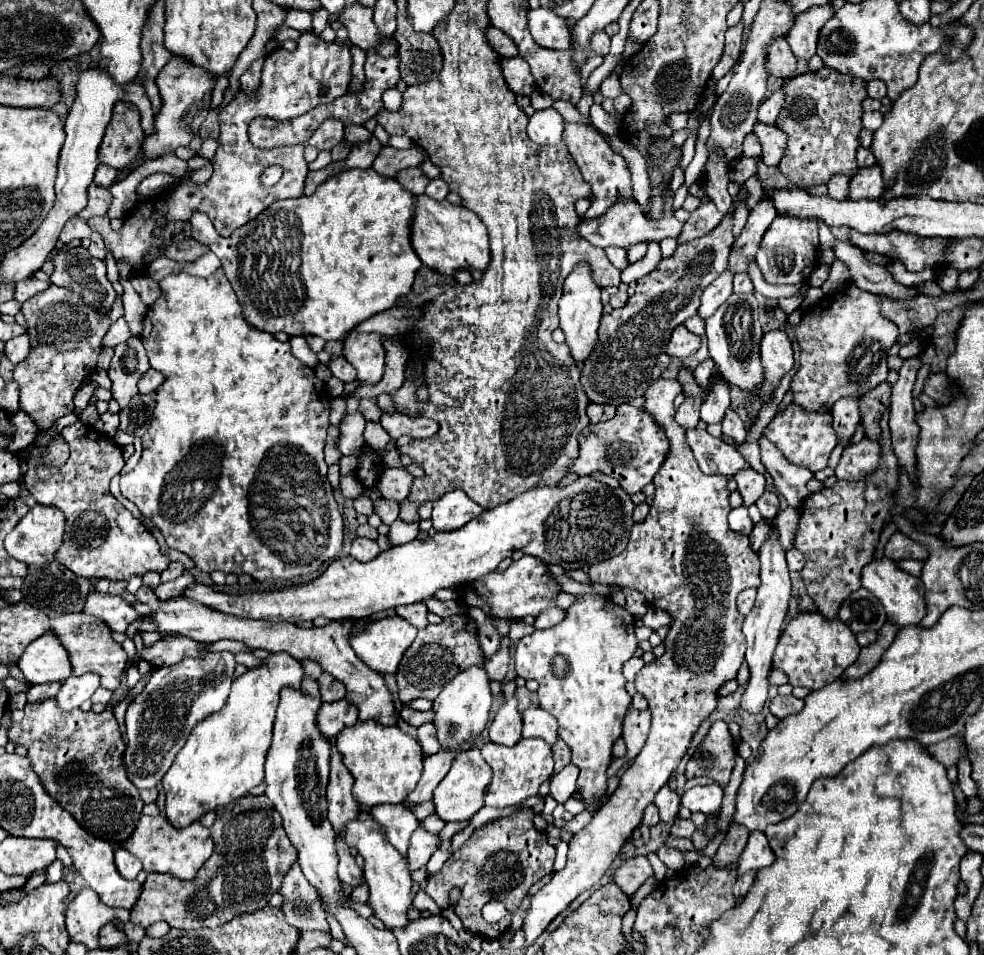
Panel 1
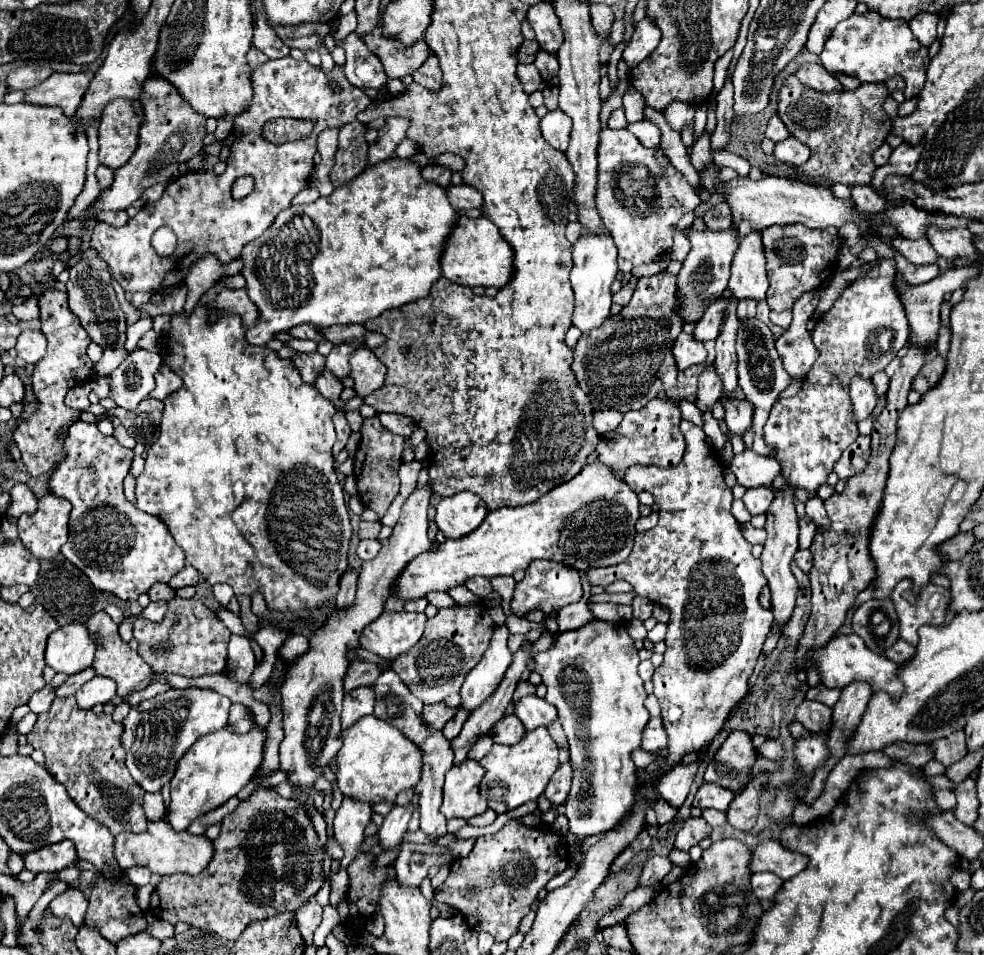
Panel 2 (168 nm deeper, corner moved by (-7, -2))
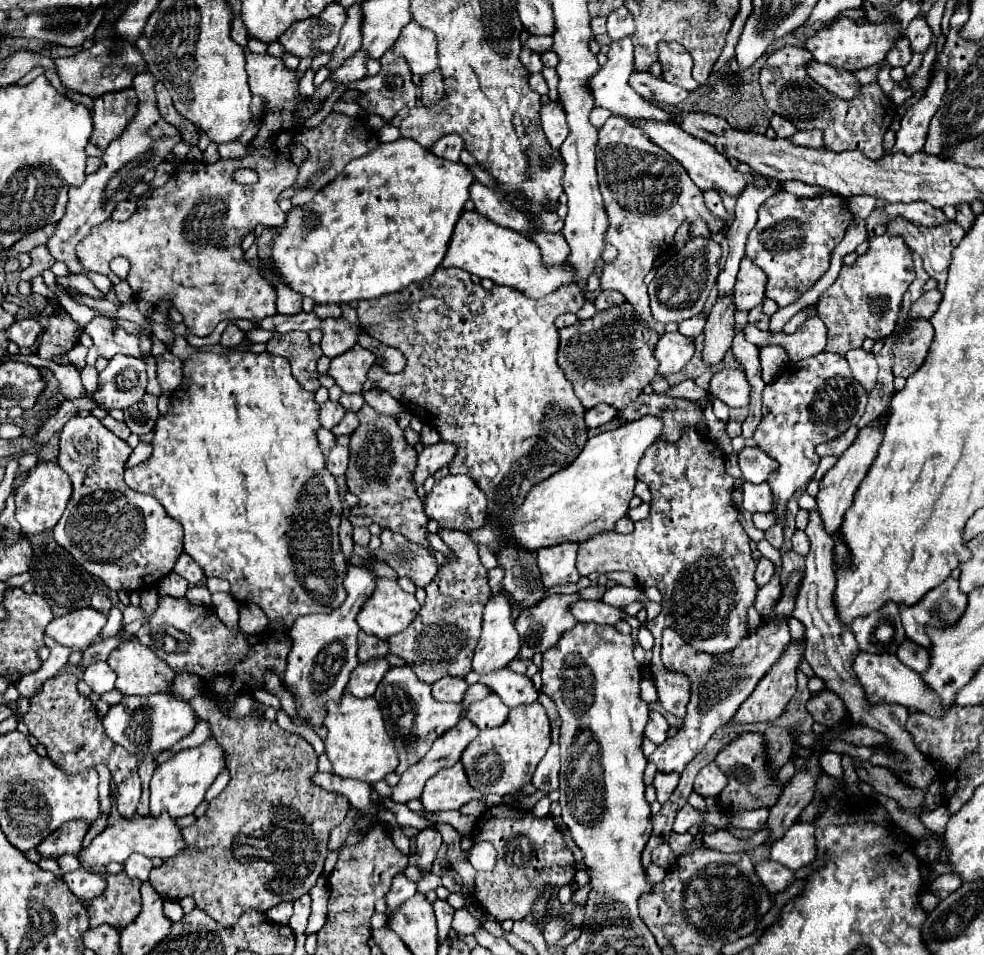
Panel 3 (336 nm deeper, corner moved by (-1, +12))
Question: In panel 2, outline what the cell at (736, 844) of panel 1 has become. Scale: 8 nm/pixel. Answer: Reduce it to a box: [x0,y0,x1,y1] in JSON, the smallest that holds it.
[726,774,766,832]

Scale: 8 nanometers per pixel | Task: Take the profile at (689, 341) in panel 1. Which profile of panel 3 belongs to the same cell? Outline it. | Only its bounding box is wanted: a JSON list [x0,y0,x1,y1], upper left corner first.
[654,332,694,376]

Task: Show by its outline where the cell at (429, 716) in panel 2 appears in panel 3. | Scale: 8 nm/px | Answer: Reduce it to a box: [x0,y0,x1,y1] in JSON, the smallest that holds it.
[432,678,468,702]

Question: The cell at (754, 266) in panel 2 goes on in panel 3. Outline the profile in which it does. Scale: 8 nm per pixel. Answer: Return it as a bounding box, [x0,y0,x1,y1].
[734,256,766,312]

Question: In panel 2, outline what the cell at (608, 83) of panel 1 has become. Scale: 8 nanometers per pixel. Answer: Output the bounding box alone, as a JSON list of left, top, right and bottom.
[622,86,646,124]

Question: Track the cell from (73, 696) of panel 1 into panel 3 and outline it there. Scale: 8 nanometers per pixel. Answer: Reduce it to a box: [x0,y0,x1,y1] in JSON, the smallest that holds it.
[84,662,116,694]

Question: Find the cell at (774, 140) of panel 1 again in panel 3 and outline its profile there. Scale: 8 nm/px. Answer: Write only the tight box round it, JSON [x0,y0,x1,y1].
[790,130,824,148]

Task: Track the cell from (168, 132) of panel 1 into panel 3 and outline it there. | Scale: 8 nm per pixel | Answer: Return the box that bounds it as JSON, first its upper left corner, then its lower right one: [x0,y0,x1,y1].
[46,72,180,294]

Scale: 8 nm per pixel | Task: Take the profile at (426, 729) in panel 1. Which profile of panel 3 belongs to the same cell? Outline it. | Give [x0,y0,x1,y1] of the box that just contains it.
[462,684,490,712]

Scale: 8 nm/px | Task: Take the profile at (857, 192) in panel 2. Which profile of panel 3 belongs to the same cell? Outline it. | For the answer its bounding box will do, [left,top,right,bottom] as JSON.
[888,218,966,290]

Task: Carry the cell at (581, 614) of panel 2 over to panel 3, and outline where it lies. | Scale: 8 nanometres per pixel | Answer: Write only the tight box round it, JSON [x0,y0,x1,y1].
[572,600,620,624]

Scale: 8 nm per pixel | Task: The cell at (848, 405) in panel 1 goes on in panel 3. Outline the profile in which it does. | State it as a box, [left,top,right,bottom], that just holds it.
[844,348,878,392]

